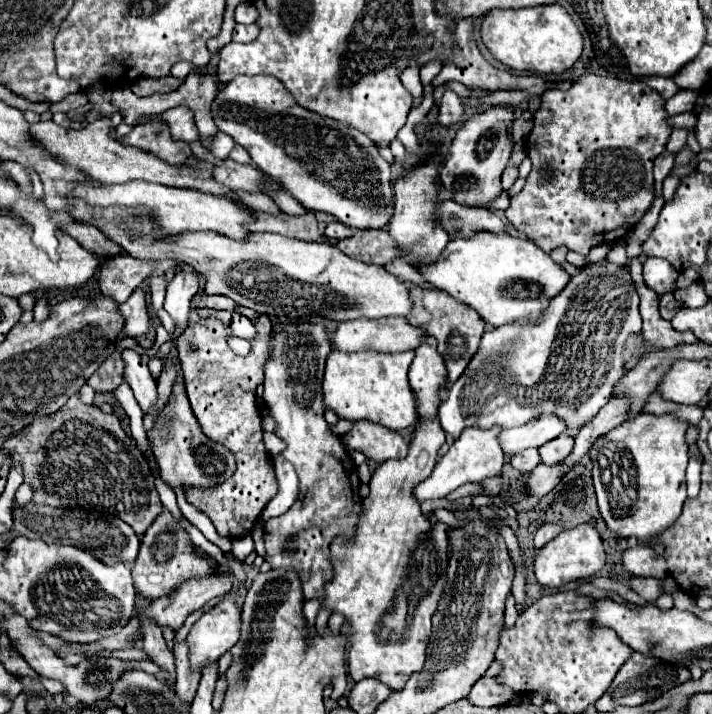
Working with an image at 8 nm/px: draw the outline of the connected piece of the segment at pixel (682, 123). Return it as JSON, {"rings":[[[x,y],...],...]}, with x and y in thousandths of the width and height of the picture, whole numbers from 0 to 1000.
{"rings":[[[958,158],[949,164],[938,167],[941,178],[961,178],[961,181],[975,181],[978,178],[978,161],[975,158]]]}

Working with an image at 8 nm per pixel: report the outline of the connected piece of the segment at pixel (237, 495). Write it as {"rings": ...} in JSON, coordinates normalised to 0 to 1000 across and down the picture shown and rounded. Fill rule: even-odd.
{"rings":[[[301,441],[270,450],[247,478],[267,570],[287,609],[320,626],[334,646],[334,660],[326,671],[289,688],[267,682],[261,688],[261,702],[278,716],[289,718],[301,732],[306,749],[320,755],[348,749],[371,710],[390,690],[385,651],[368,618],[368,581],[360,562],[360,542],[371,534],[368,514],[376,503],[382,452],[376,441],[362,441],[360,447],[354,447],[354,452],[360,458],[360,472],[351,478],[354,489],[346,500],[337,500],[323,489],[320,475],[326,472],[326,461]],[[270,483],[272,489],[267,489]]]}

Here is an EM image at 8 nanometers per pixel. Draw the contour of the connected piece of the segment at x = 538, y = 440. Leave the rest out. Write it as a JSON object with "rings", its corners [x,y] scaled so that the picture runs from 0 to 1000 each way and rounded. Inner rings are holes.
{"rings":[[[756,581],[730,598],[708,601],[702,620],[711,637],[725,637],[742,626],[761,626],[789,606],[795,606],[795,592],[784,581]]]}

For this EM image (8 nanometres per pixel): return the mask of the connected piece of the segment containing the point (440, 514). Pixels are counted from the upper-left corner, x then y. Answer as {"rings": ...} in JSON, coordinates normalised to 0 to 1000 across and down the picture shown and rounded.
{"rings":[[[617,711],[610,716],[610,721],[612,725],[625,732],[631,739],[650,739],[654,737],[662,728],[643,728],[639,721],[626,713]]]}

